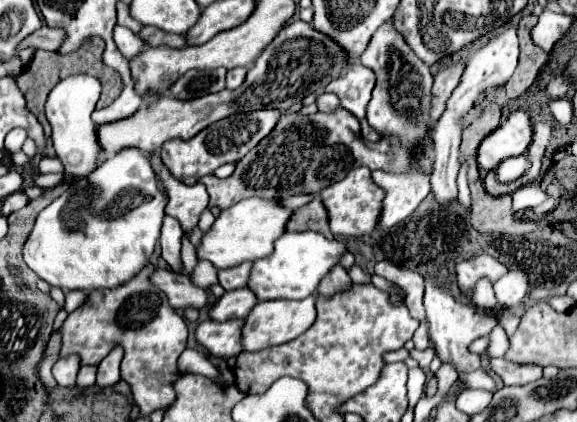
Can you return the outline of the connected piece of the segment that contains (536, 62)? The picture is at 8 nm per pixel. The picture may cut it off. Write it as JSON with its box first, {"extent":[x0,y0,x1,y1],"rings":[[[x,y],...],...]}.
{"extent":[506,29,549,97],"rings":[[[518,29],[518,39],[520,39],[520,63],[514,75],[506,81],[508,97],[520,97],[534,83],[534,79],[549,58],[546,52],[532,43],[530,29]]]}

